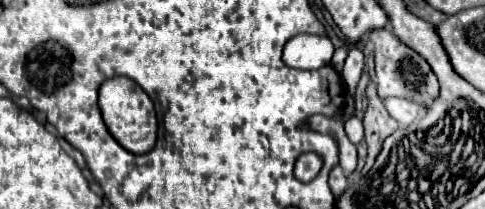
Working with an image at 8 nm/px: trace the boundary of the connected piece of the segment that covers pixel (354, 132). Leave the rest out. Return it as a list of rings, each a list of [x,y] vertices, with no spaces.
[[[352,117],[344,126],[345,132],[349,140],[358,145],[364,138],[364,128],[361,119]]]

